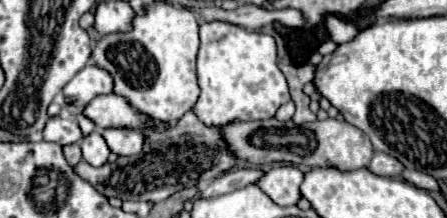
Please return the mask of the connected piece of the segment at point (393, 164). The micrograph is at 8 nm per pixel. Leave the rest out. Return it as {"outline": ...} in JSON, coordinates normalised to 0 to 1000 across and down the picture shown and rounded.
{"outline":[[[839,697],[839,706],[834,706],[834,734],[830,734],[830,752],[826,752],[826,780],[830,780],[834,798],[843,798],[843,807],[888,817],[888,807],[897,807],[897,789],[906,780],[906,761],[902,761],[888,725],[879,725],[879,716],[870,716],[870,706]]]}

